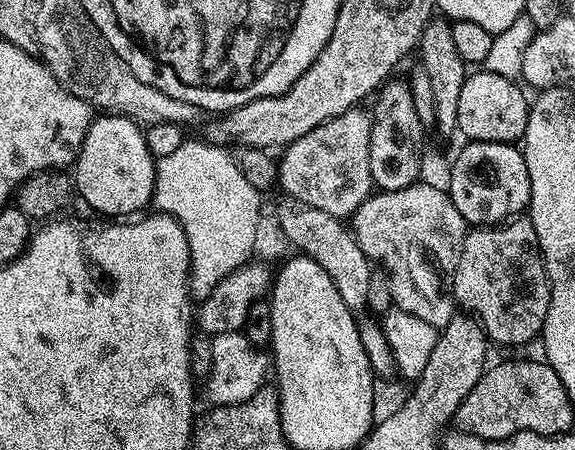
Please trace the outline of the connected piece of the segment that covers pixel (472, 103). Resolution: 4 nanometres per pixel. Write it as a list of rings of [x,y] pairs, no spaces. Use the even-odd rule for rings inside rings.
[[[484,68],[470,73],[463,84],[463,92],[459,92],[457,130],[465,133],[464,137],[471,142],[520,143],[525,136],[531,102],[528,97],[525,99],[526,91],[517,85],[514,79]]]

